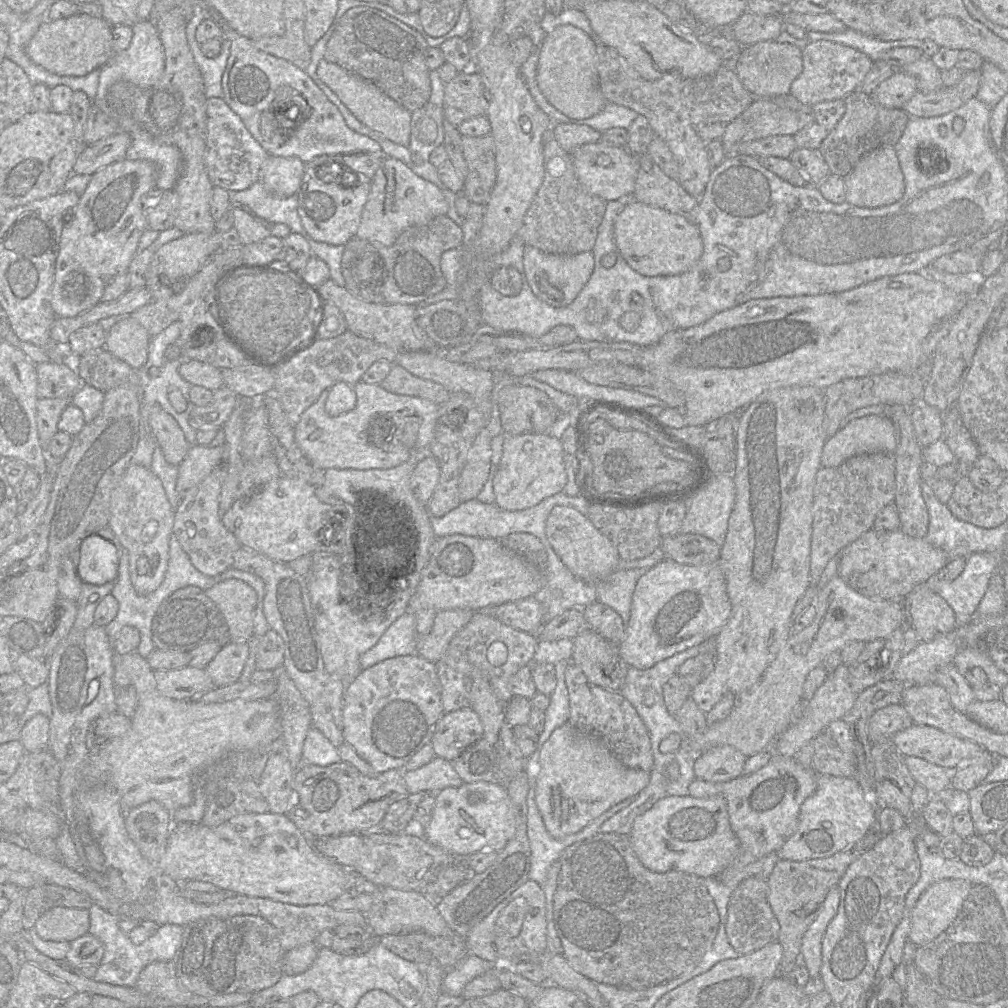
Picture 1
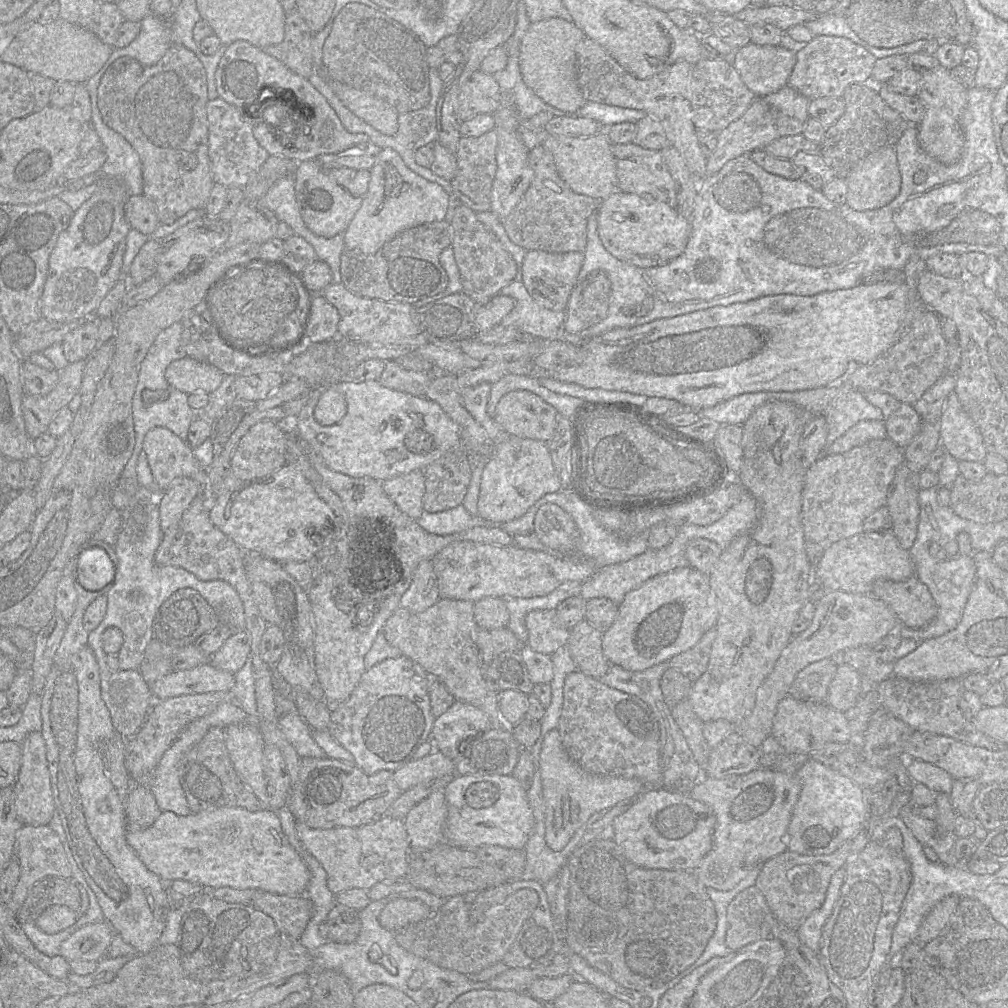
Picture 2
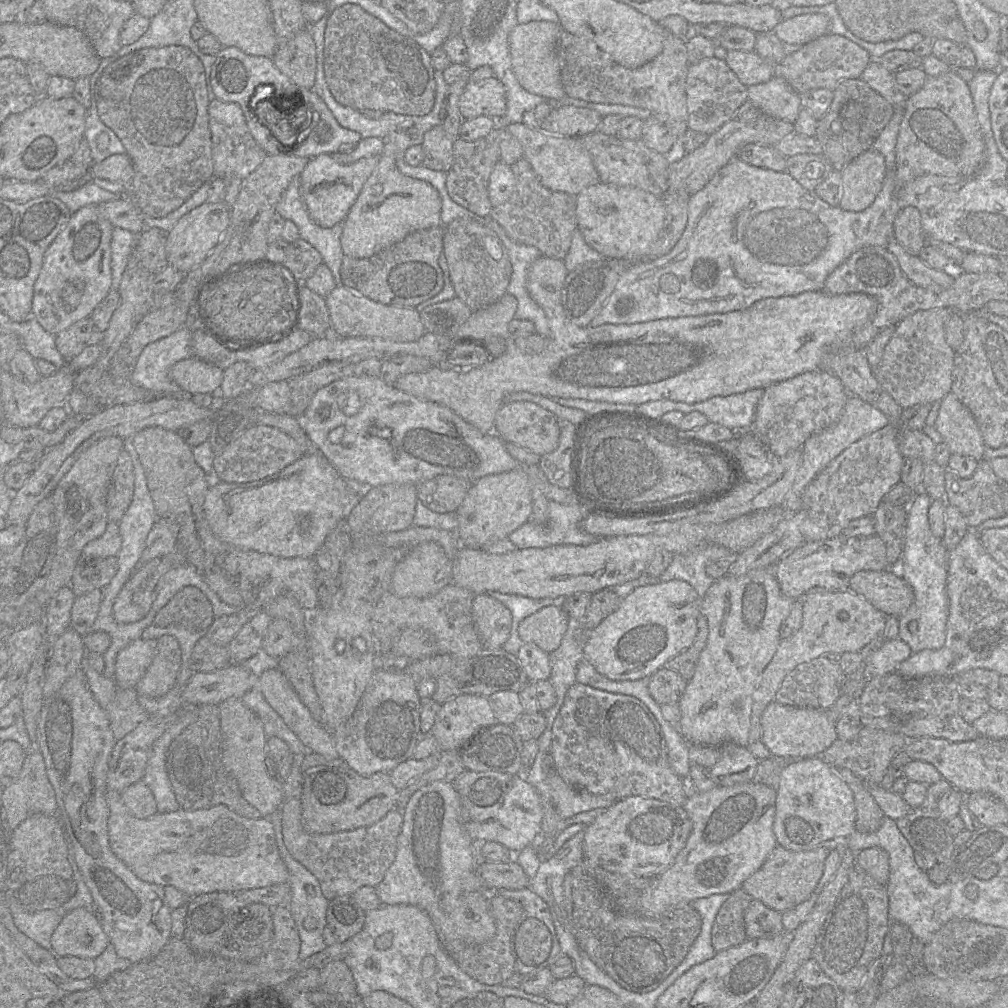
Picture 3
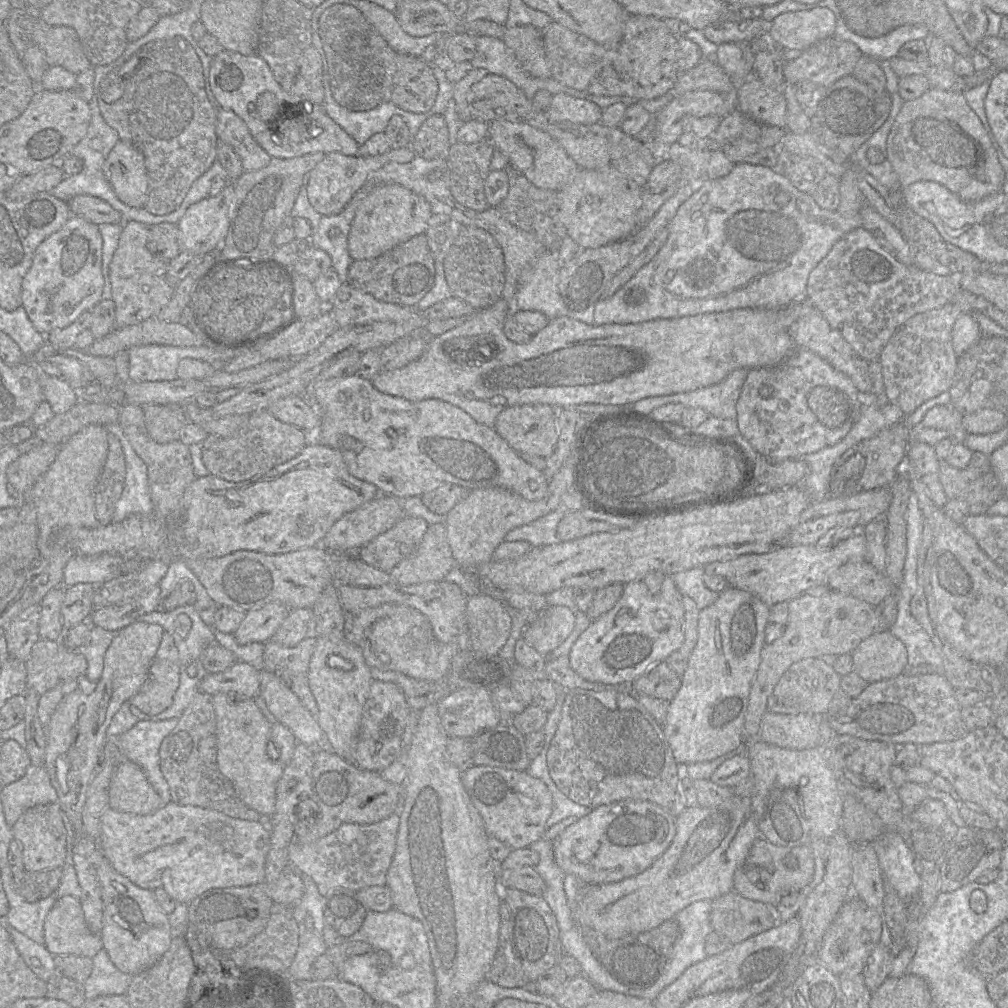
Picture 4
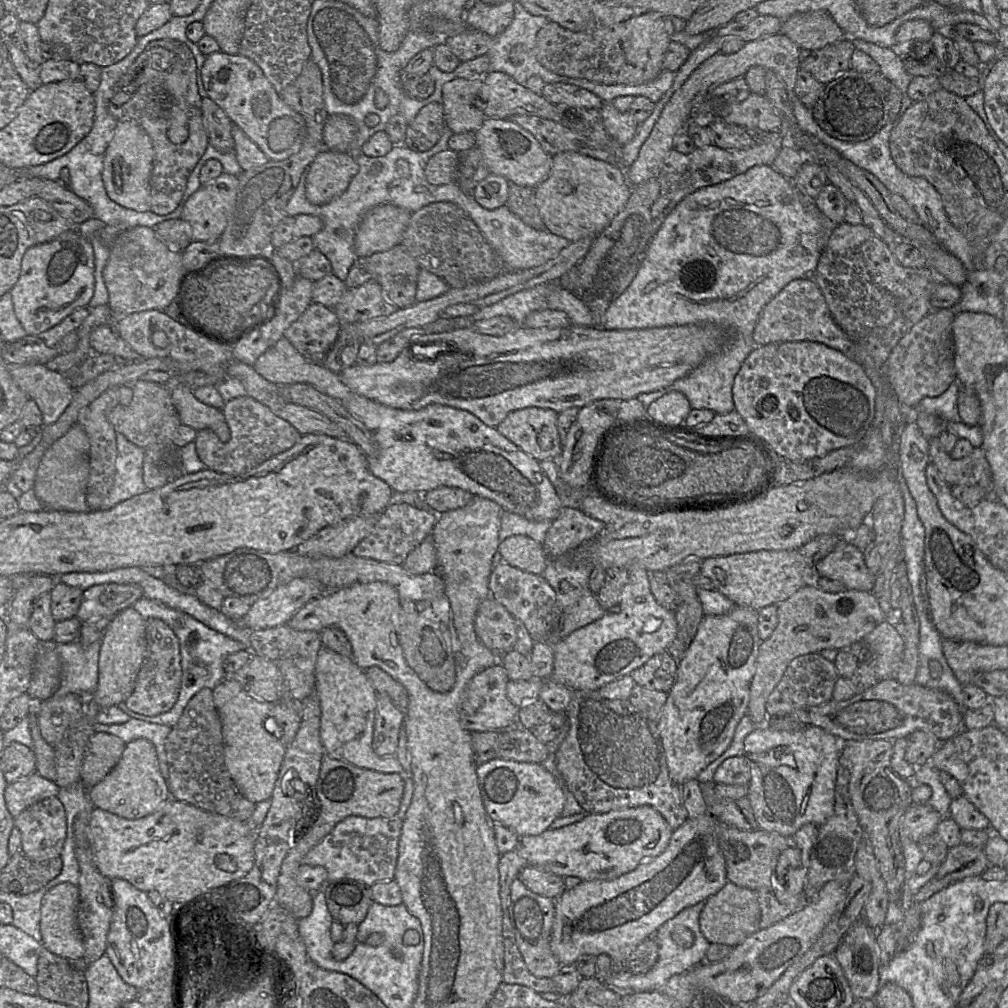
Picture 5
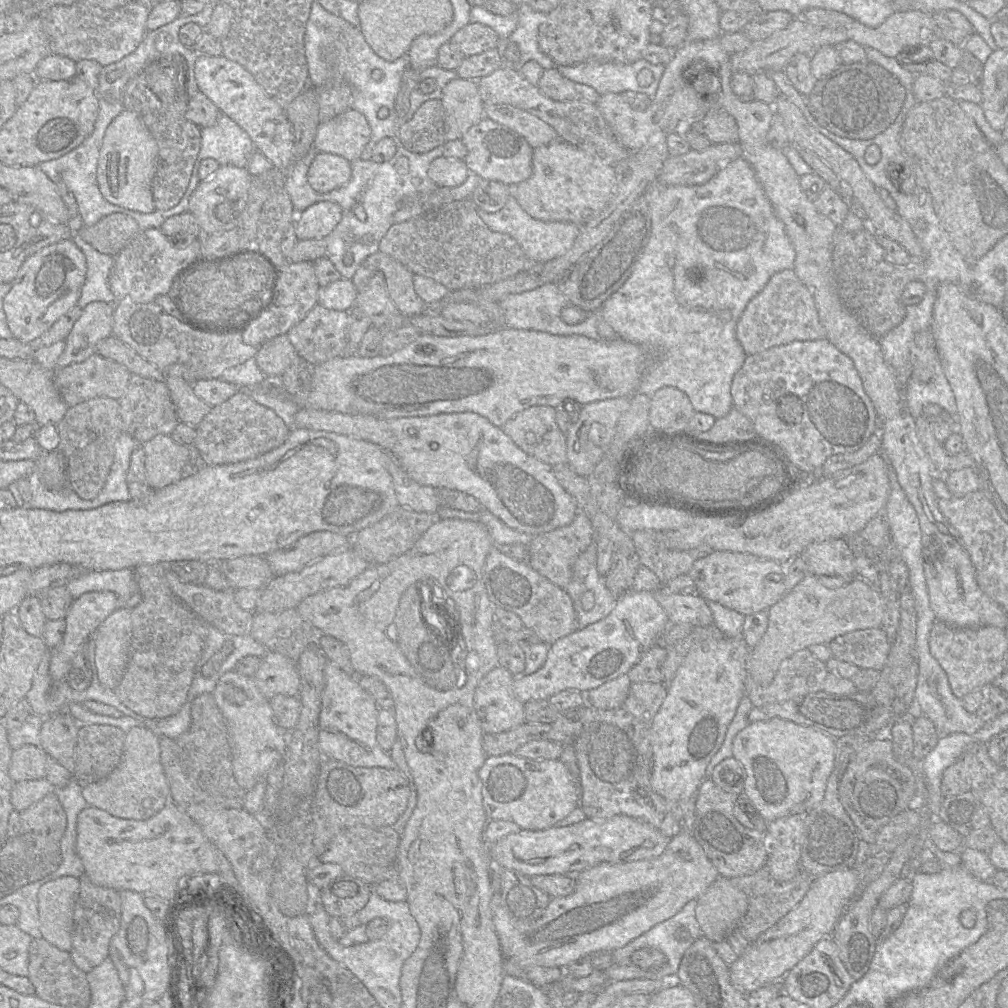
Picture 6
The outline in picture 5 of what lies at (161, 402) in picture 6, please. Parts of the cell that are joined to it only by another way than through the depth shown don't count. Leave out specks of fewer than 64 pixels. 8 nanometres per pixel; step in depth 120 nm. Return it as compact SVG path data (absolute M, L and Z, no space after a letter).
M141 379L132 384L132 389L131 402L128 405L119 404L108 413L108 420L115 431L144 449L157 443L172 443L181 421L173 404L170 389L164 384Z

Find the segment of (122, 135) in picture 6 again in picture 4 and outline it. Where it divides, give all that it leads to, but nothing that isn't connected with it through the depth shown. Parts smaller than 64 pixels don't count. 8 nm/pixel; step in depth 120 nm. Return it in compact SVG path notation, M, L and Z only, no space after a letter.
M119 140L105 159L103 173L117 197L128 206L144 208L148 175L142 153Z

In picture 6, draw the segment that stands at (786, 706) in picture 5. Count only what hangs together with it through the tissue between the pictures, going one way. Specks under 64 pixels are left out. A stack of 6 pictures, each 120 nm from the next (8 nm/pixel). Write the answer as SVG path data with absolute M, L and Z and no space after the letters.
M805 648L784 659L780 663L773 681L767 686L757 684L747 672L745 694L750 698L754 707L781 703L800 696L822 691L824 681L828 674L826 663L816 658L808 648Z

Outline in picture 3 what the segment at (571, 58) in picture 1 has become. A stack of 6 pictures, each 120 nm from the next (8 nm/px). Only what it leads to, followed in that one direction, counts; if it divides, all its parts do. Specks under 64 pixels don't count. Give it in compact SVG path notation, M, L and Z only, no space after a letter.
M530 21L516 25L508 36L512 69L518 82L526 91L545 100L560 100L567 96L561 82L560 63L556 51L557 39L561 31L559 23Z

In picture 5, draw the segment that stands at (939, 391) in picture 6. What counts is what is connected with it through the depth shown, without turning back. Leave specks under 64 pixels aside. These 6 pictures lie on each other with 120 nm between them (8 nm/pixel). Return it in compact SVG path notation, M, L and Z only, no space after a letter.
M953 381L941 395L923 398L916 406L915 423L927 440L938 437L947 423L961 422L957 409L959 387Z

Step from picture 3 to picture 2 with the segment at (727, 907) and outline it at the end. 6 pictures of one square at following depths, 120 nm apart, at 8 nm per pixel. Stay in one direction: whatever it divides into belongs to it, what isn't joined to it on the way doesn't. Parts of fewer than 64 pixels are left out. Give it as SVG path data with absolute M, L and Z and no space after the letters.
M755 885L734 897L728 906L726 916L725 943L733 951L770 938L776 919L766 898Z

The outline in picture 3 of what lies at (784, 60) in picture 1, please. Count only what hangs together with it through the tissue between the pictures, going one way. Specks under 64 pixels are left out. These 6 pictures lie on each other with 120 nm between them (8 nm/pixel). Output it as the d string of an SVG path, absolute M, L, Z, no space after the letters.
M727 51L725 62L746 87L765 83L777 74L777 67L755 51Z

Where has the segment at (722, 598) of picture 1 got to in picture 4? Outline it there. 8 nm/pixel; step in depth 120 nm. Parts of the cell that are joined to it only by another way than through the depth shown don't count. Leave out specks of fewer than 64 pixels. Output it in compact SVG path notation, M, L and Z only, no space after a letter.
M666 575L659 594L652 594L644 580L625 584L623 594L615 606L593 620L579 636L568 655L571 668L583 679L608 686L618 686L626 681L634 681L654 664L665 660L684 641L683 595L677 589L673 575Z

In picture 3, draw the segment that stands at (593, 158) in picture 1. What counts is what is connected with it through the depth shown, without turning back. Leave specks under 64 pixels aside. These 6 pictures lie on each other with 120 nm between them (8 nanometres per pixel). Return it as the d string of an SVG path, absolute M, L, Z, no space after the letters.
M514 123L502 125L521 144L523 156L532 166L541 184L549 190L578 195L587 187L598 183L599 175L592 159L579 137L547 134L536 125Z

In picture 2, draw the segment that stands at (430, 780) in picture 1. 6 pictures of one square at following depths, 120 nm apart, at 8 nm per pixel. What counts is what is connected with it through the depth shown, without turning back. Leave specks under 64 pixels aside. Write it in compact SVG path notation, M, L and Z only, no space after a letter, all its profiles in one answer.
M439 750L419 760L413 759L394 772L394 780L402 791L427 781L453 776L458 776L456 762Z

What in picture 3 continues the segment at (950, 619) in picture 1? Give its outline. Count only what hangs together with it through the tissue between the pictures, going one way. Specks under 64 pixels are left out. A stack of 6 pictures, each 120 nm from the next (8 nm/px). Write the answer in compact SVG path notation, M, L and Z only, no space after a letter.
M894 568L884 571L859 571L851 577L848 590L867 600L886 616L900 617L914 602L912 587Z

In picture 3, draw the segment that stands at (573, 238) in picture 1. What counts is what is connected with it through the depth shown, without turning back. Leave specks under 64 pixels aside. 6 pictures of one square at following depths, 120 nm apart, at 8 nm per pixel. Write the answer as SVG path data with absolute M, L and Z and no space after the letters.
M520 158L510 168L516 179L514 190L505 203L493 207L490 217L499 223L511 239L536 247L544 256L563 260L577 228L577 195L544 187L525 158Z

